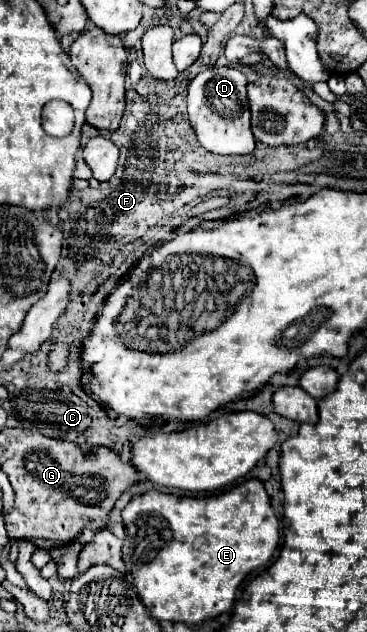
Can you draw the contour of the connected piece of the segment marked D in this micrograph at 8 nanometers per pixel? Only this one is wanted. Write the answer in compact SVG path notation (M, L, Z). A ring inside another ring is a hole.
M209 68L199 72L189 82L187 106L189 122L197 134L199 144L213 154L251 154L255 138L251 132L251 112L247 102L249 78L237 68Z

